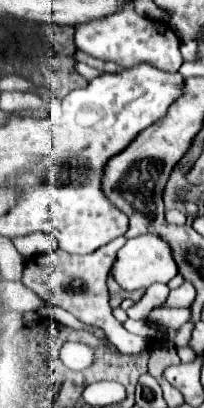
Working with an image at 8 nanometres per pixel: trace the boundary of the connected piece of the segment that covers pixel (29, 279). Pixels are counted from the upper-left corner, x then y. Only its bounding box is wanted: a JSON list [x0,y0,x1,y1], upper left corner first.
[21,236,147,354]

